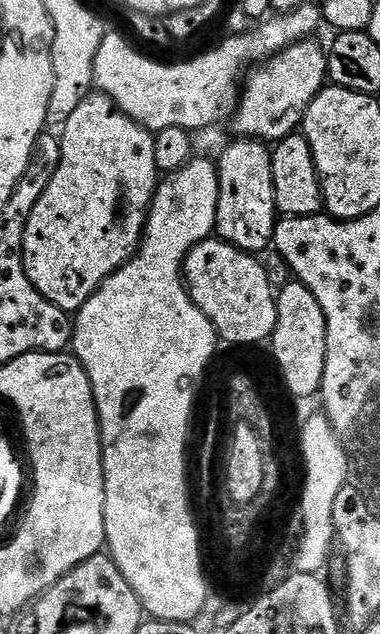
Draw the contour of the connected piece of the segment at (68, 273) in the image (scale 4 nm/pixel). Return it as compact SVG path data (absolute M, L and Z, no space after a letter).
M92 93L80 101L76 113L72 113L61 128L60 138L60 169L56 169L56 177L52 177L48 189L44 189L44 197L36 201L32 217L28 217L22 260L28 281L32 281L45 299L61 311L77 313L88 297L100 289L102 282L119 271L138 251L160 172L156 169L154 135L132 121L132 117L125 115L107 95Z

